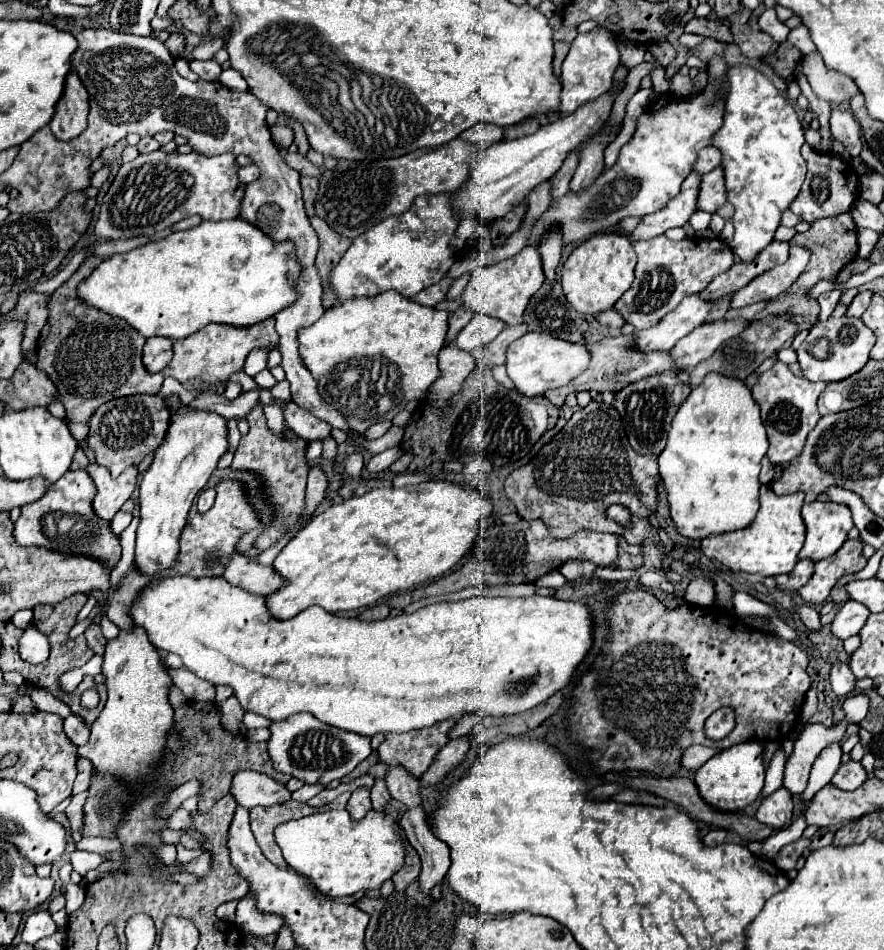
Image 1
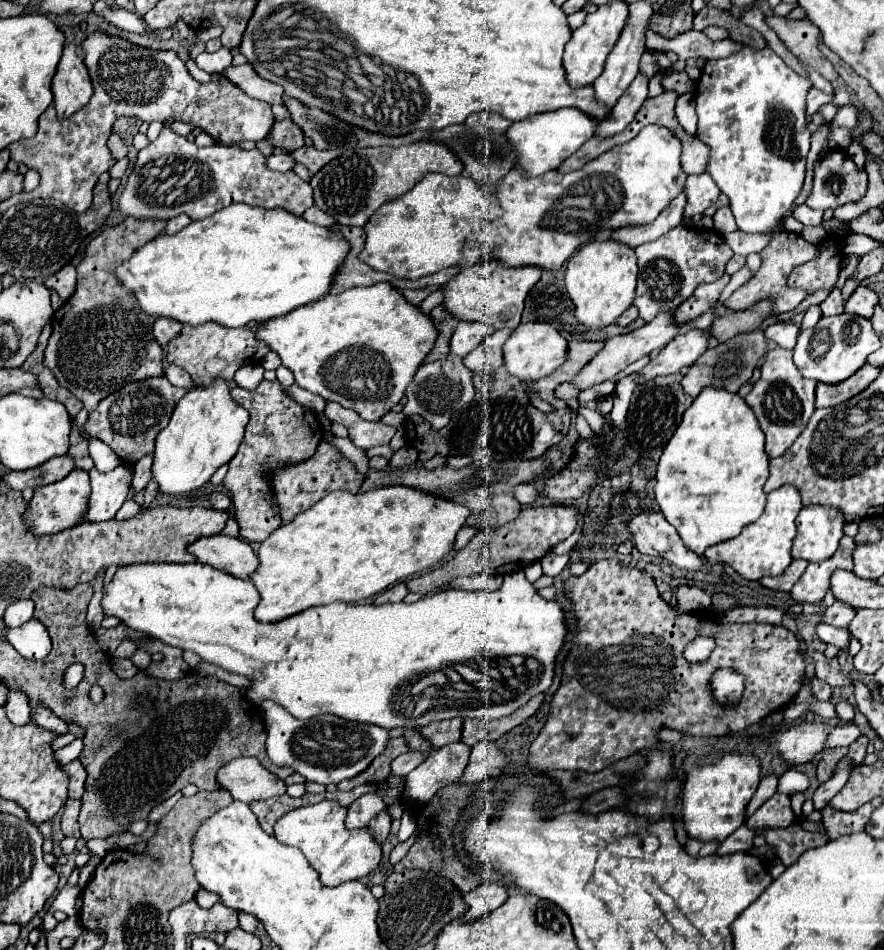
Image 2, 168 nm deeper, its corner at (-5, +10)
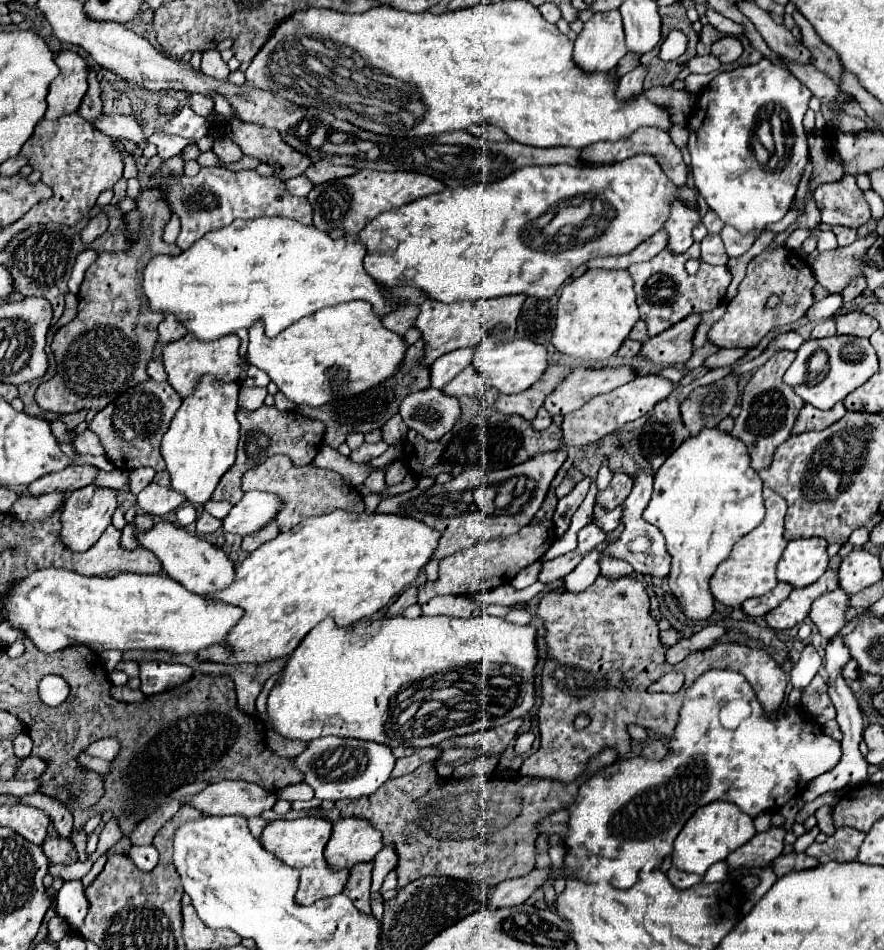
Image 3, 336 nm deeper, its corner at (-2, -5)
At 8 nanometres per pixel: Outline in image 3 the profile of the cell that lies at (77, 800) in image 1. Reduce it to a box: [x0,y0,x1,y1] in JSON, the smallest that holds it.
[41,837,77,865]

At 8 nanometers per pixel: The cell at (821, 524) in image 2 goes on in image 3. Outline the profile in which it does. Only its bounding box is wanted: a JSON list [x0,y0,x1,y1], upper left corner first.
[777,539,827,587]

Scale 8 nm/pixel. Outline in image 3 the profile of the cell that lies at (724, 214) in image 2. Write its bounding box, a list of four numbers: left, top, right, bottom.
[721,225,757,257]

